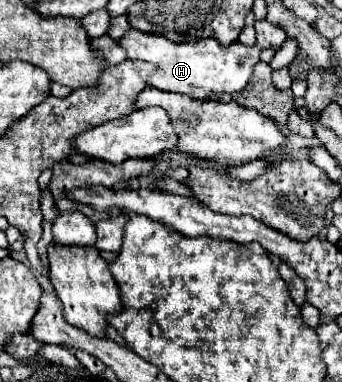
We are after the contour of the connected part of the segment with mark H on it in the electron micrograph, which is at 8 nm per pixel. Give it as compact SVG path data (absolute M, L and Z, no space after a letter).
M130 28L128 32L124 32L118 44L126 50L128 60L144 60L156 66L156 72L150 74L148 78L148 86L164 90L164 92L186 94L194 100L206 100L210 98L210 92L232 94L242 90L252 76L252 68L260 62L258 46L248 48L240 42L234 42L224 48L214 38L202 38L198 42L176 44L176 42L170 42L168 38L144 34L140 30Z

